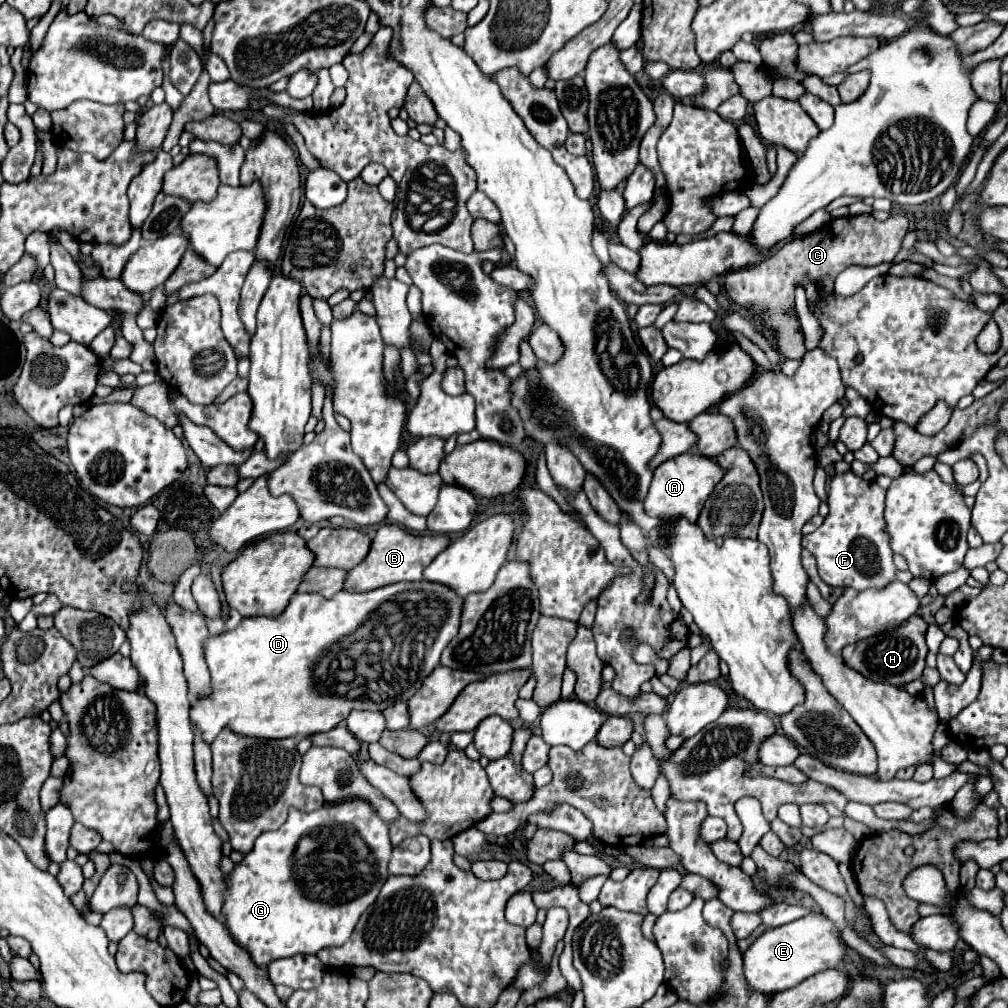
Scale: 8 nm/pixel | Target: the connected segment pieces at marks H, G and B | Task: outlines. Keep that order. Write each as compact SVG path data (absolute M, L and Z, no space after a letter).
M911 616L893 630L881 632L879 636L871 636L867 640L847 644L843 648L843 658L851 668L855 668L857 672L875 682L903 686L911 680L921 678L921 672L925 668L925 656L929 652L925 644L925 632L927 632L927 622L921 616Z
M361 798L343 800L343 802L333 804L333 806L323 806L315 812L299 812L299 810L291 808L287 822L277 830L261 834L257 838L253 850L243 858L243 862L235 864L235 870L227 876L229 892L227 892L225 902L223 902L223 914L227 916L229 934L235 938L235 942L239 942L241 946L247 948L247 952L251 954L255 964L269 964L271 960L279 960L279 958L287 958L287 956L295 956L295 954L317 954L321 948L345 944L345 940L351 936L353 928L357 926L361 914L377 900L379 890L389 876L387 866L391 860L391 850L393 850L393 846L389 840L389 826L377 816L377 812L371 808L371 804L367 800L361 800Z
M385 524L377 530L375 538L371 540L371 550L363 558L361 564L351 568L345 578L343 590L347 592L369 592L379 586L395 584L395 582L415 582L421 580L423 568L431 564L431 560L441 554L449 546L447 536L413 536L403 532L403 528L395 524Z

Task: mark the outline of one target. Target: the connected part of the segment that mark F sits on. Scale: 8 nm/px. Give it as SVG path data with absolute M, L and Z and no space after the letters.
M853 470L835 474L829 484L829 516L813 534L803 536L807 548L819 564L819 576L833 588L883 588L895 578L893 552L883 532L885 490L875 480L855 476Z

